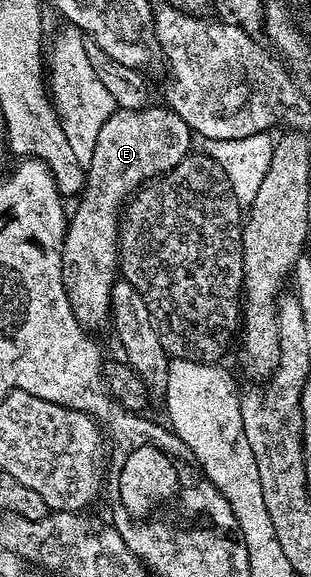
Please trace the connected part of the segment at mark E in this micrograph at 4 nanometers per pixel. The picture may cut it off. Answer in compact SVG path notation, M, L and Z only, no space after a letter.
M149 104L144 107L143 110L125 110L123 108L117 109L116 113L109 116L106 120L106 124L102 124L102 132L98 132L98 145L94 148L93 159L90 160L90 164L86 168L86 185L79 195L78 201L80 203L76 206L76 211L71 211L68 218L68 229L64 232L64 287L68 293L68 299L72 305L72 311L74 316L78 320L78 324L82 324L85 330L89 332L97 332L109 325L112 317L112 285L116 282L116 265L118 264L118 216L123 211L127 201L140 189L146 182L151 182L160 177L161 174L165 174L167 170L173 170L175 166L183 160L187 154L193 149L194 135L186 124L186 120L182 120L182 116L178 116L171 108L165 108L163 105L155 106L155 104Z

